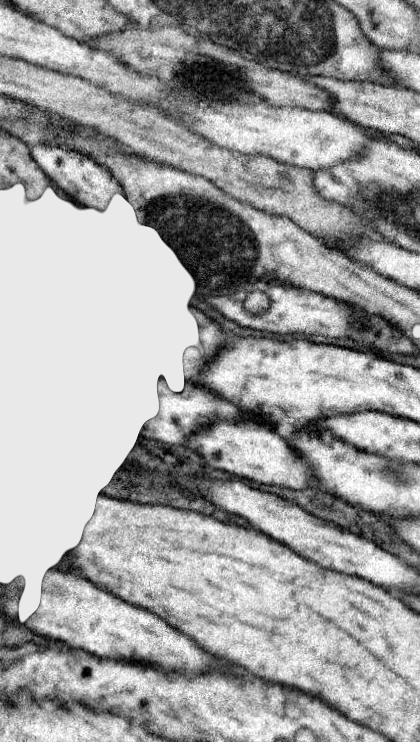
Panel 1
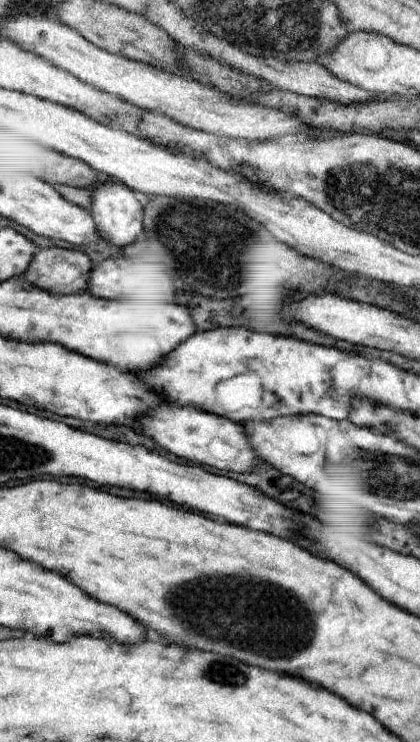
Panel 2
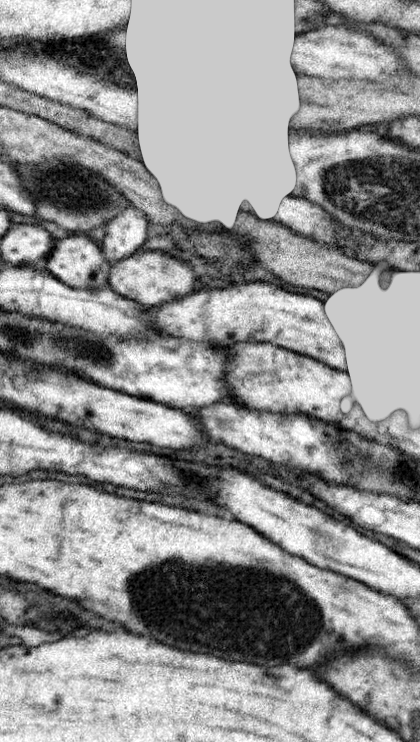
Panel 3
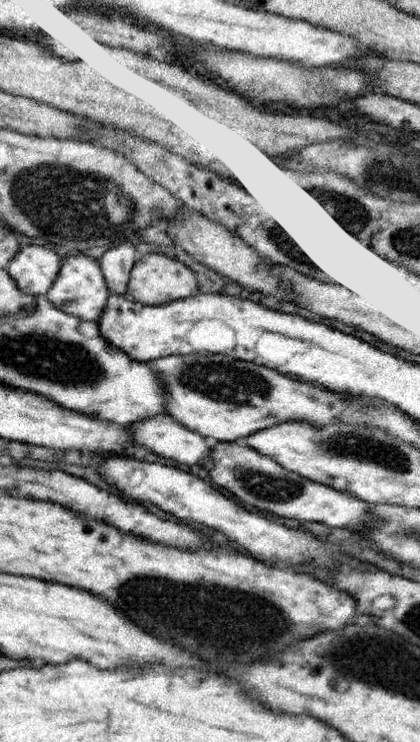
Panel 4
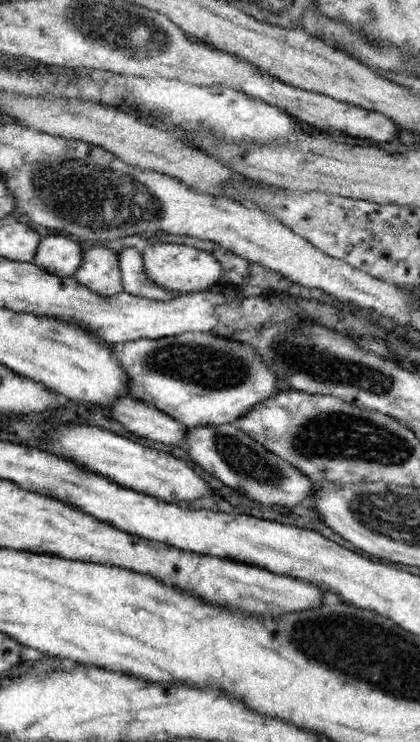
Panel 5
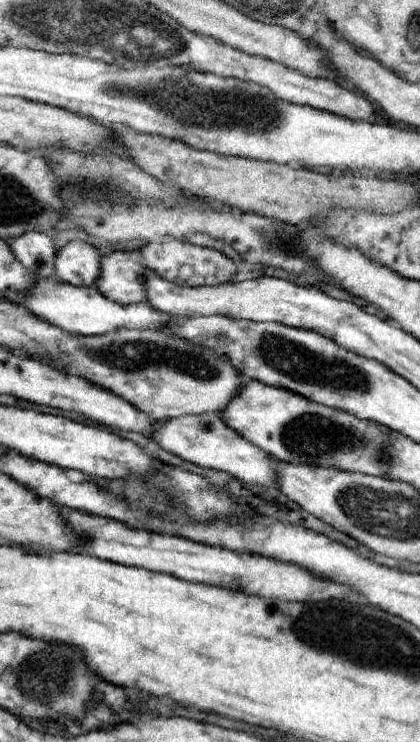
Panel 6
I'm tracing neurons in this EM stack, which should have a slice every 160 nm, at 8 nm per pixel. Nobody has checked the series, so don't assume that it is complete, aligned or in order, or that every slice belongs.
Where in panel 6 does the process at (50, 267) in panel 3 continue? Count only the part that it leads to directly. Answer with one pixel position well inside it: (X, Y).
(122, 281)

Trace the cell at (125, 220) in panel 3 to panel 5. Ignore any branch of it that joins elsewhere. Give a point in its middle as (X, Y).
(131, 267)

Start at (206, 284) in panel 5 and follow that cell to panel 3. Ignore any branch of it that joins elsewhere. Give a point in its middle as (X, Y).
(150, 278)

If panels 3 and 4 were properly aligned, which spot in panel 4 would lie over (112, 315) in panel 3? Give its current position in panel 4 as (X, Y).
(105, 331)

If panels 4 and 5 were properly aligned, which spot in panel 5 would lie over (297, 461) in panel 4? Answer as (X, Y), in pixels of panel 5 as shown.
(306, 451)

